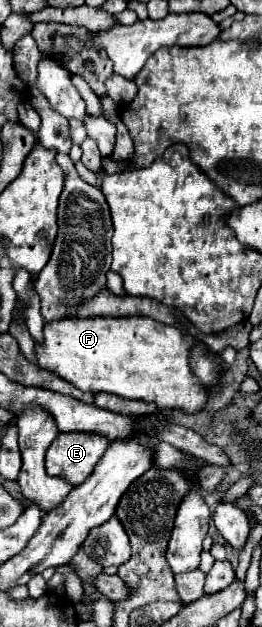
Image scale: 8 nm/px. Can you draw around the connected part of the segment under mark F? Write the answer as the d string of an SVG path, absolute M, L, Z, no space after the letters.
M89 317L89 319L55 319L43 325L43 341L35 343L35 355L41 369L55 373L57 377L69 381L81 391L105 391L125 399L153 401L161 411L181 409L185 413L195 413L205 407L209 399L207 387L197 381L189 369L189 349L193 339L183 335L177 327L165 325L149 317Z

